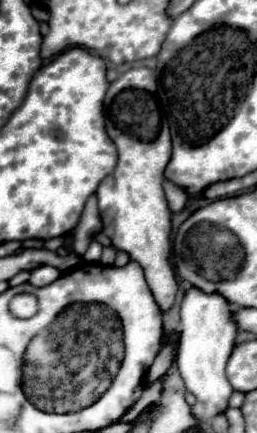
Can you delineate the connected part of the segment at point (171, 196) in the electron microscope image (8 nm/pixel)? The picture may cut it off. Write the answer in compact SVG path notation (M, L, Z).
M165 180L165 182L163 182L163 192L165 192L165 198L167 198L167 206L169 206L169 210L171 210L173 214L181 212L183 206L185 206L185 202L187 202L187 198L189 198L189 196L185 194L185 190L179 188L177 184Z

